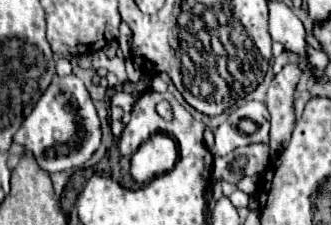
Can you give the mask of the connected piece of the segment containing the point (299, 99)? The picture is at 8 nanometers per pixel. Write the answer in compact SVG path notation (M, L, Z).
M308 90L298 92L294 95L294 107L296 122L301 118L306 103L311 98Z

